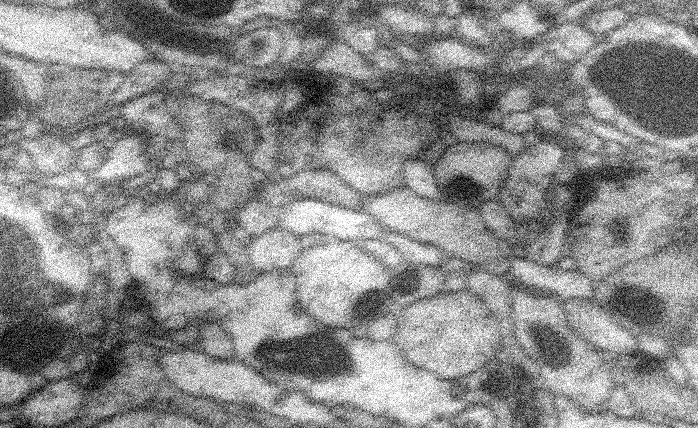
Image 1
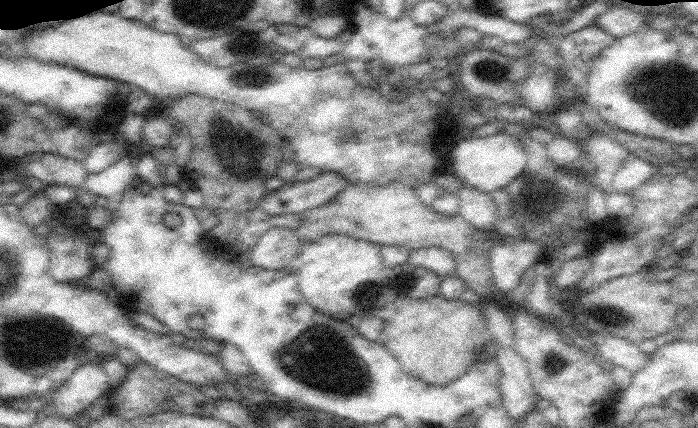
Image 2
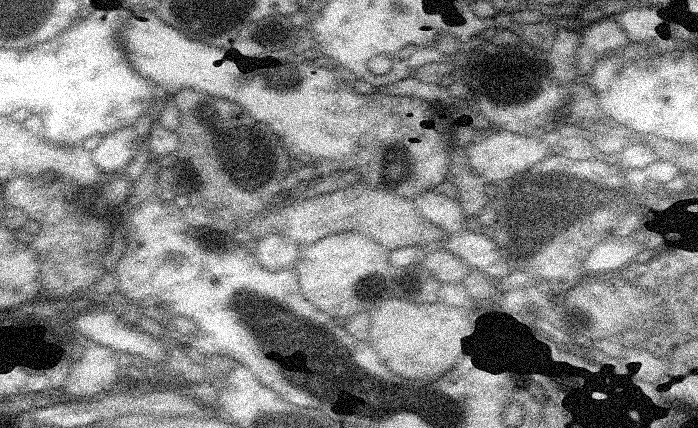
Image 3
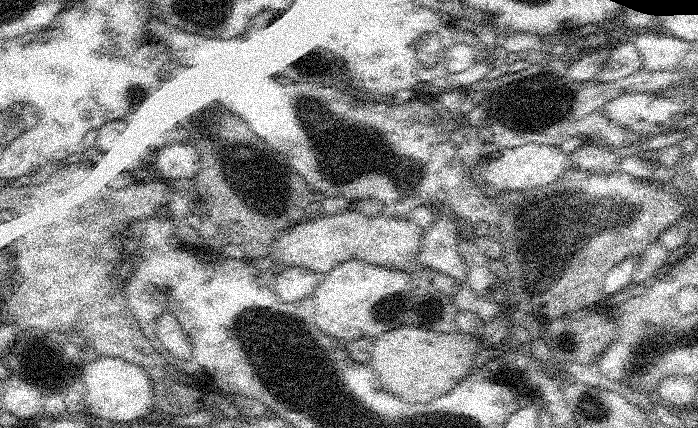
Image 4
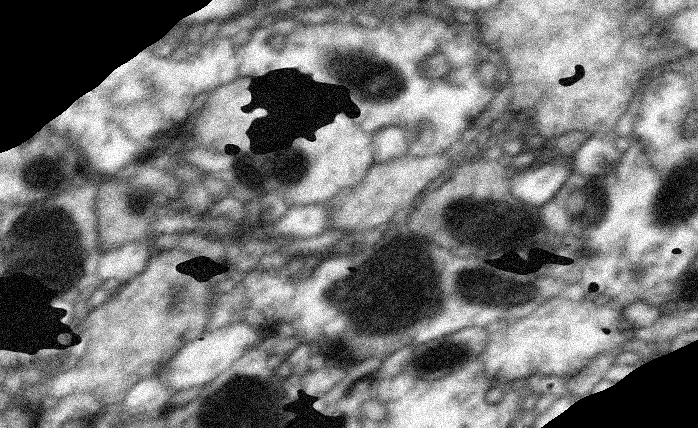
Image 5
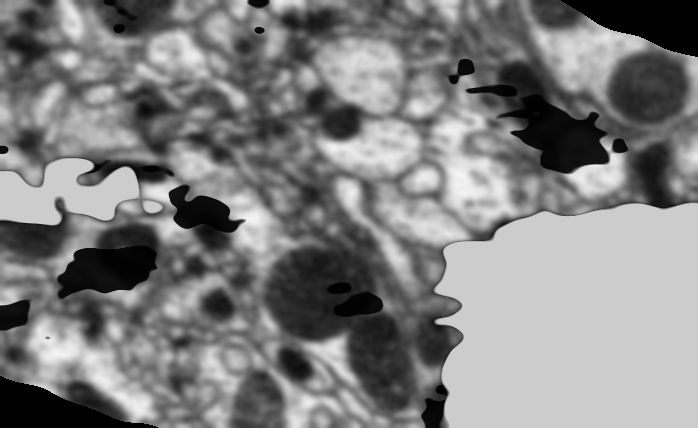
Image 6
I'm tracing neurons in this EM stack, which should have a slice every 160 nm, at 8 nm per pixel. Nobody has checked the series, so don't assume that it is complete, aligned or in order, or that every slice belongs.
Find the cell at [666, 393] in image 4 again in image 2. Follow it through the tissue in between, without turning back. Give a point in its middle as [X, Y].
[627, 356]

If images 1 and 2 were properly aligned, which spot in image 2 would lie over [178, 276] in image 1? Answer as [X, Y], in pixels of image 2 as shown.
[175, 276]

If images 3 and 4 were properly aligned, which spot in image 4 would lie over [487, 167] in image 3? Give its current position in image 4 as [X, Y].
[492, 179]

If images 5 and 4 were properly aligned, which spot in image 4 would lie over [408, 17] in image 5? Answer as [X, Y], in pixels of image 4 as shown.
[212, 383]

